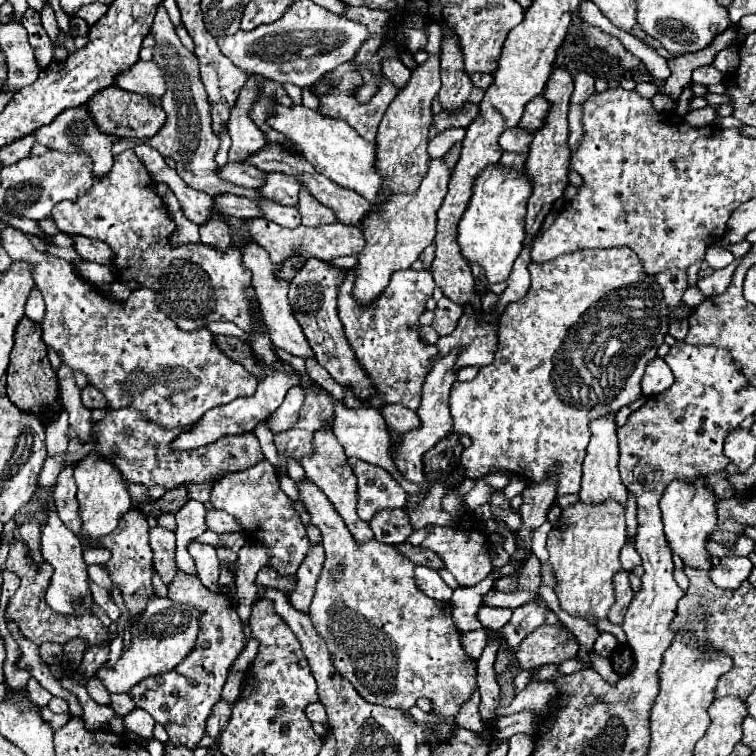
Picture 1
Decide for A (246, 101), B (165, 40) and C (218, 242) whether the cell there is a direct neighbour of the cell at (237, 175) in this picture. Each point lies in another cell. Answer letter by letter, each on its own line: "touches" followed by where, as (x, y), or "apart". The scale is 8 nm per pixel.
A: touches (237, 162)
B: touches (234, 182)
C: apart

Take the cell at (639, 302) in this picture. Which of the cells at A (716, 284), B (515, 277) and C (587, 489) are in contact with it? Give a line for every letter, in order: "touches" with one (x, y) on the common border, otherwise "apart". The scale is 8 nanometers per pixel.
A: apart
B: touches (524, 294)
C: touches (587, 447)

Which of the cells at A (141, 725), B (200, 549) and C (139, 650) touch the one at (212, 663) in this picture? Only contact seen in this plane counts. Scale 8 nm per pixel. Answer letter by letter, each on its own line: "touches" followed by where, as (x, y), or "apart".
A: touches (143, 710)
B: touches (206, 586)
C: touches (184, 658)

